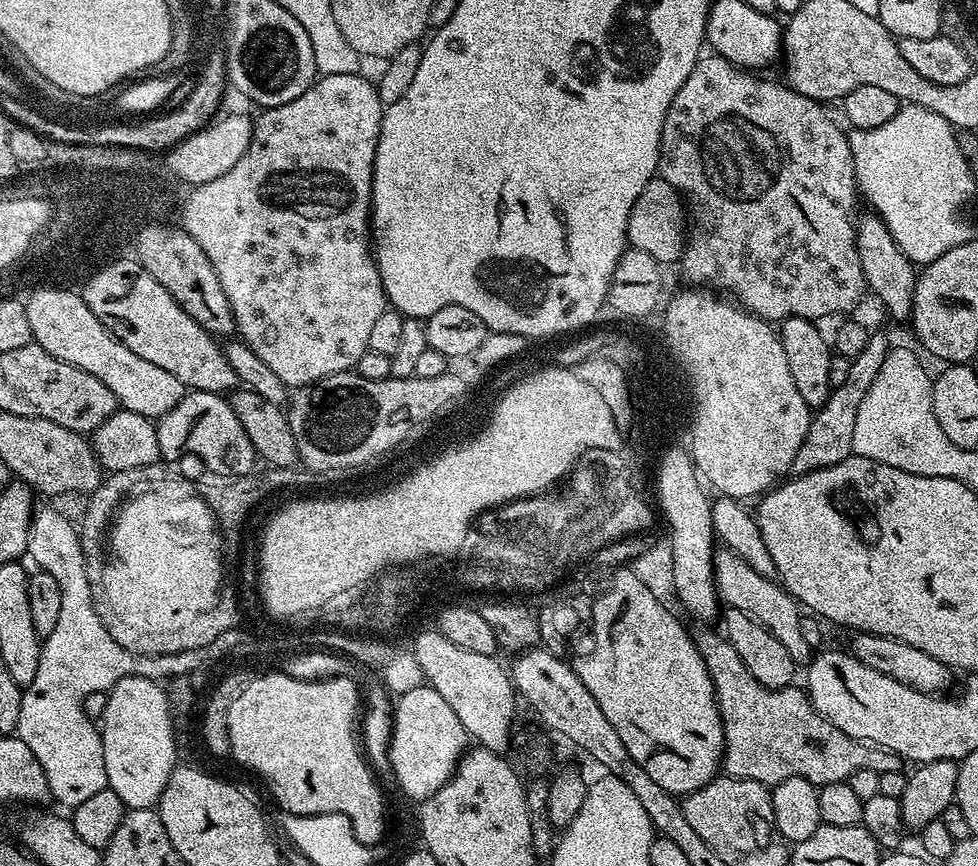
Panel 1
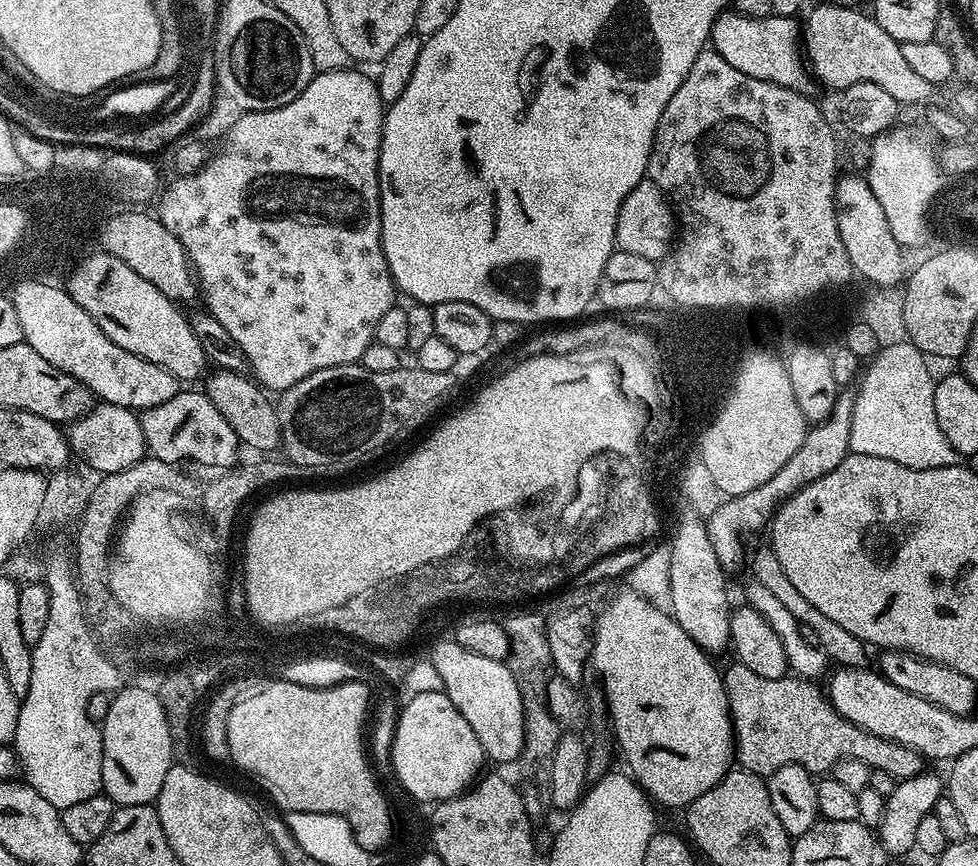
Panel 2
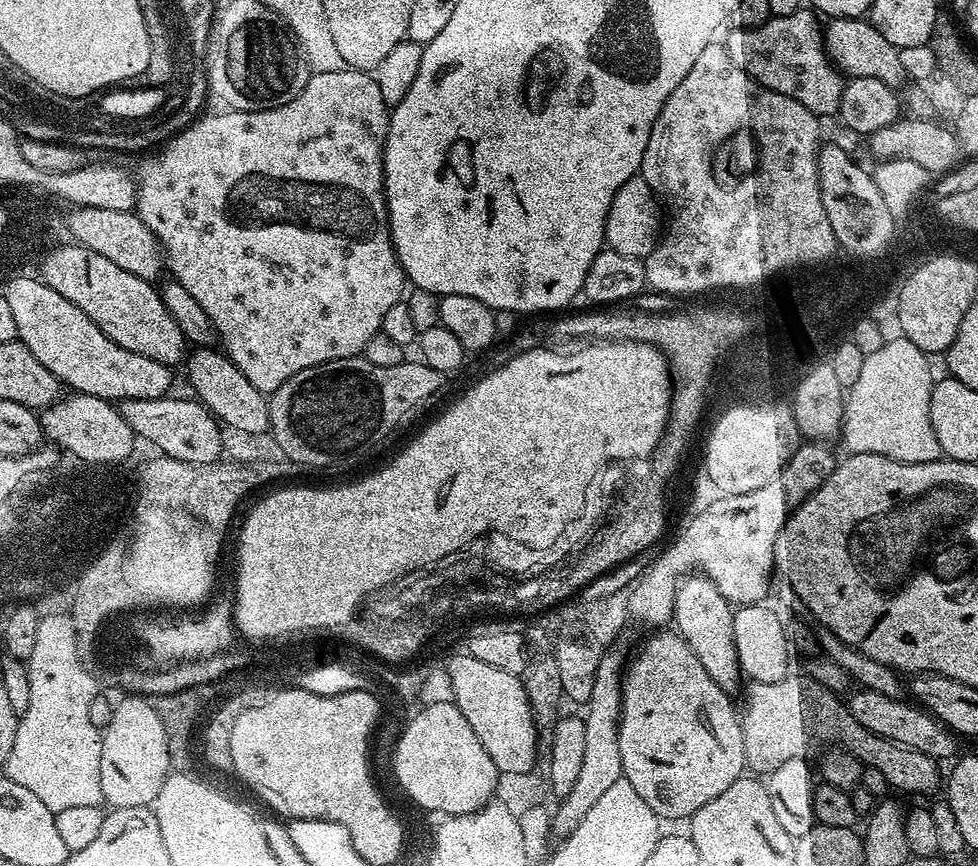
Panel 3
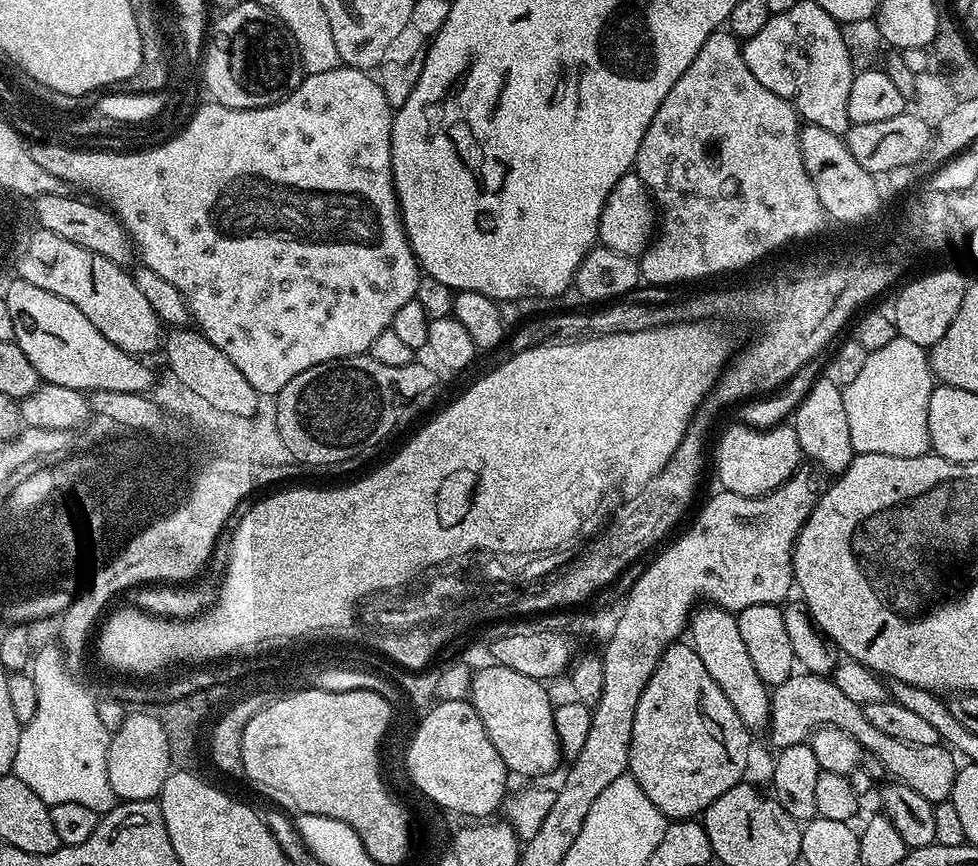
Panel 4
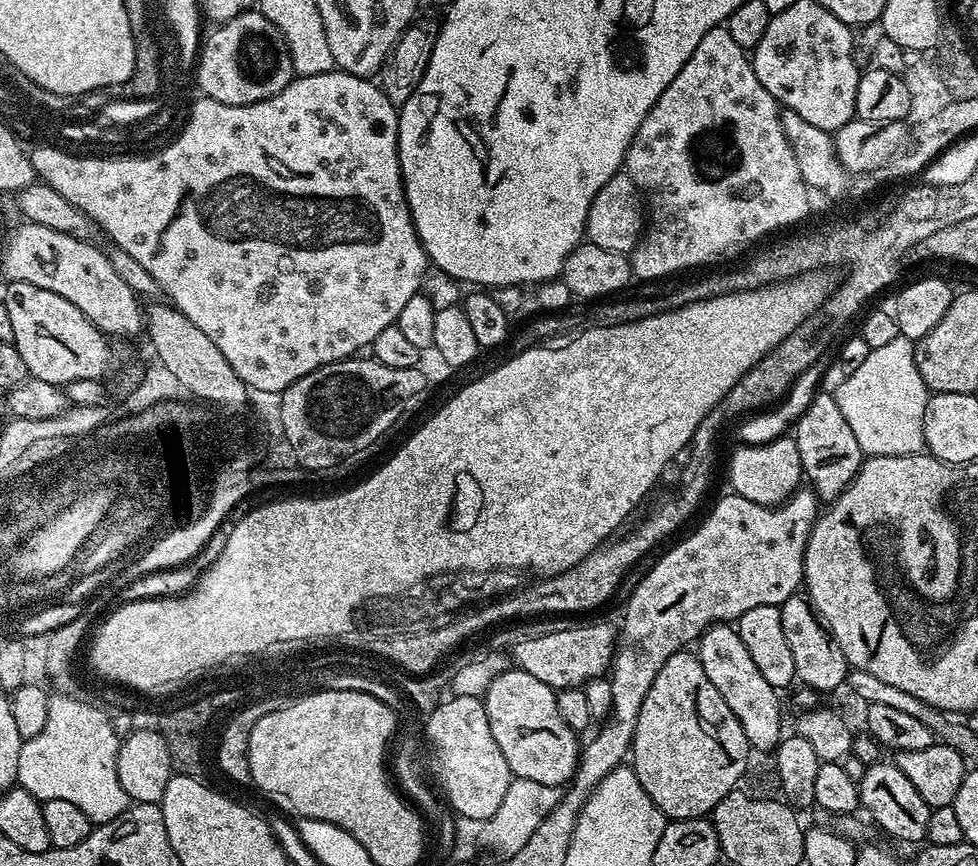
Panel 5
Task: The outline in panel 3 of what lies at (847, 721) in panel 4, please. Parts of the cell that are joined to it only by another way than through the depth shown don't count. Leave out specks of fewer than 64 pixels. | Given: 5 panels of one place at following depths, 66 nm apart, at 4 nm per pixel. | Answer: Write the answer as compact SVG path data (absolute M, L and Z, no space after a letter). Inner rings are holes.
M789 674L782 678L782 682L752 682L747 688L748 697L744 700L744 708L742 704L739 717L744 739L744 758L751 767L753 764L756 768L771 770L782 766L782 762L789 758L807 757L808 752L819 753L829 746L840 745L855 754L861 765L882 770L893 789L932 792L939 784L941 787L942 772L940 776L937 757L922 750L914 750L914 746L906 746L902 742L874 734L874 730L858 722L858 718L837 693L831 692L813 676Z

